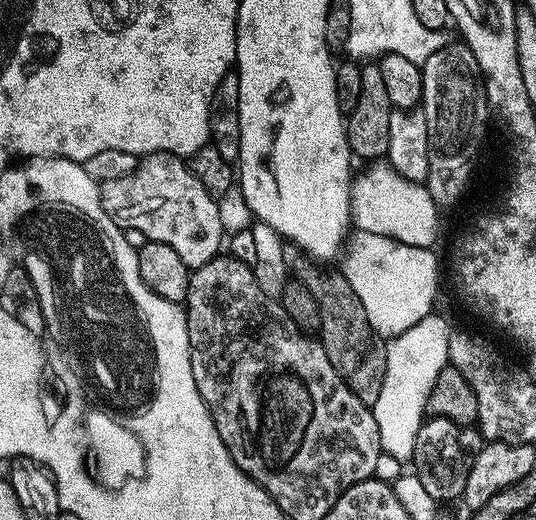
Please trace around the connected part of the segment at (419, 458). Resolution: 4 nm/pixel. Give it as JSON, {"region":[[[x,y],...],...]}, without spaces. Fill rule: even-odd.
{"region":[[[442,416],[425,419],[418,430],[411,459],[413,473],[419,478],[425,491],[438,504],[463,497],[466,481],[473,469],[474,458],[481,450],[483,436],[471,427],[458,425]]]}

